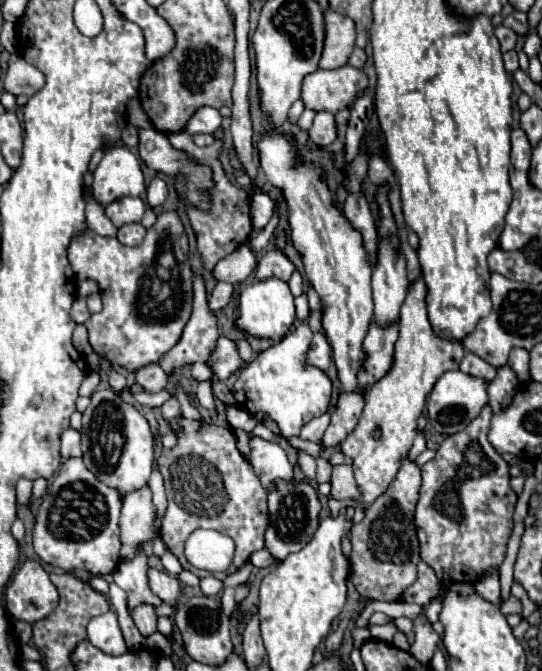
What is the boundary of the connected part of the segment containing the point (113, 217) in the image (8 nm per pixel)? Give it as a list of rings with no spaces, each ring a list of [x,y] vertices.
[[[125,196],[125,198],[115,200],[115,202],[111,202],[111,204],[105,206],[107,218],[109,218],[117,228],[121,228],[123,224],[141,222],[143,212],[145,212],[145,202],[143,202],[141,198],[131,198],[131,196]]]

